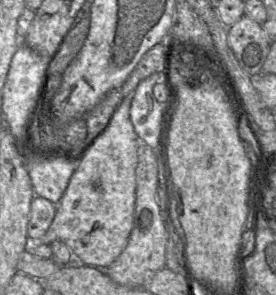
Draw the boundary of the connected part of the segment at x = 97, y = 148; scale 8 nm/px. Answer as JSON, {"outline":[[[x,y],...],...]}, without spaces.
{"outline":[[[133,93],[125,96],[113,114],[105,130],[80,154],[80,162],[69,185],[56,205],[54,220],[45,235],[39,239],[28,237],[25,251],[34,254],[34,249],[55,240],[63,241],[81,264],[99,269],[108,268],[125,249],[133,227],[136,202],[136,168],[138,164],[139,137],[130,120]]]}

